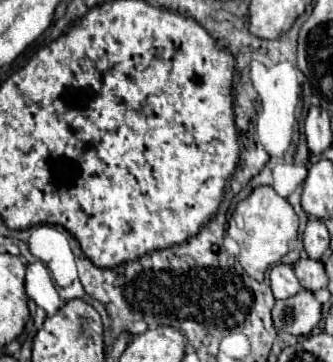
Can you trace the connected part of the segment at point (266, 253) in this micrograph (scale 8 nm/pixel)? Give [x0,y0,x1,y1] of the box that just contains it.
[227,187,299,281]

